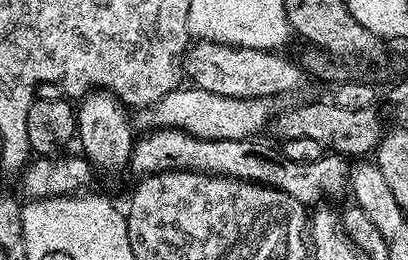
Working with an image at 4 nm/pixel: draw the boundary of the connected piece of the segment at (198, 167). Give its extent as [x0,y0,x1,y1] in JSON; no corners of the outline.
[130,128,353,206]

